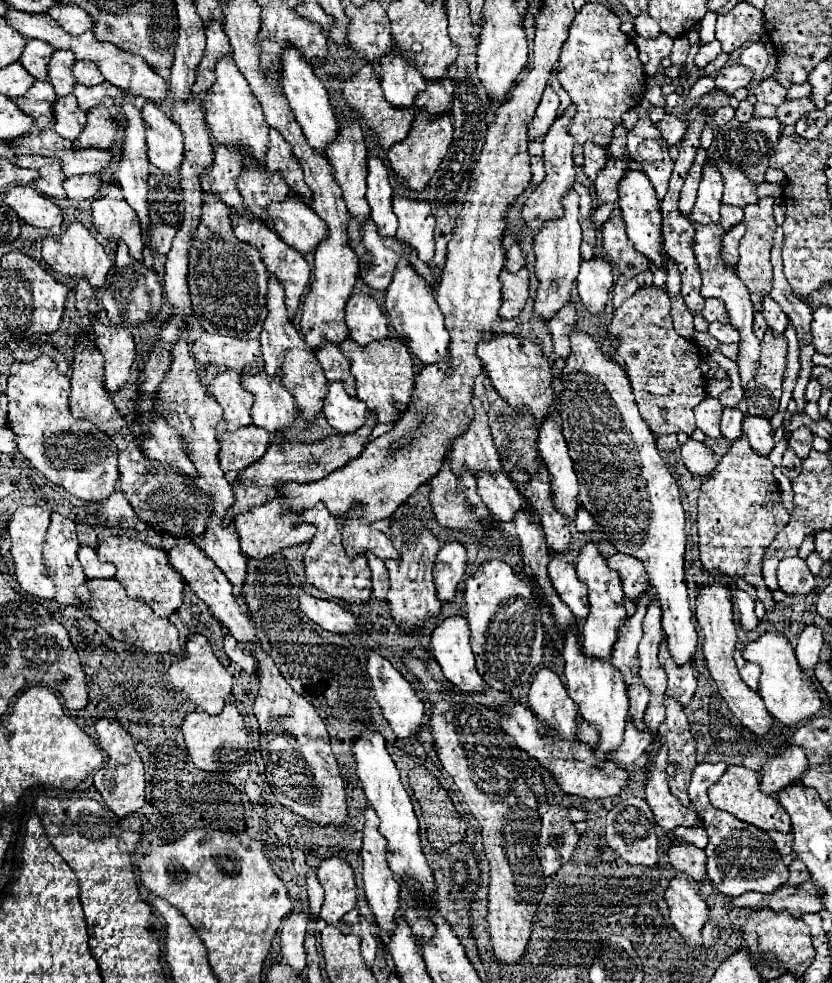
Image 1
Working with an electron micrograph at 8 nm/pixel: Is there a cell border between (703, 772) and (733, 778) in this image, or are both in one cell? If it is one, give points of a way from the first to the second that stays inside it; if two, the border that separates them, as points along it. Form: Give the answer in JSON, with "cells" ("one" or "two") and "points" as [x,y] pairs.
{"cells":"two","points":[[727,766],[724,774],[708,789],[707,794],[710,803],[712,807],[730,813],[736,819],[750,825],[755,825],[757,828]]}

